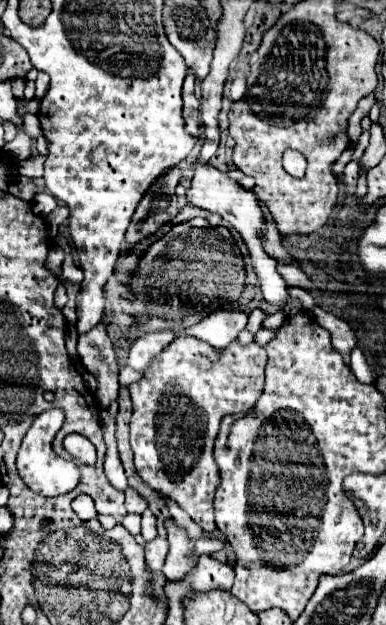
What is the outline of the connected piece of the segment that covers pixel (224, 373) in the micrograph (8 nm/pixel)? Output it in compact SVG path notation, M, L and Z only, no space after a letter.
M180 336L162 350L160 358L142 376L142 380L130 384L130 396L134 404L130 420L130 444L140 478L150 488L174 500L206 534L216 530L212 500L218 486L218 476L214 476L212 446L218 434L220 418L234 412L246 412L256 404L264 386L264 366L266 350L256 344L240 346L234 342L230 348L218 352L194 336Z

